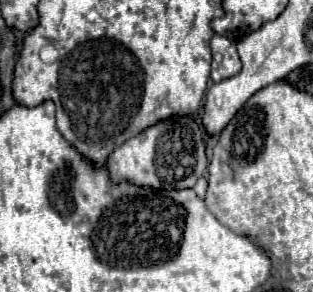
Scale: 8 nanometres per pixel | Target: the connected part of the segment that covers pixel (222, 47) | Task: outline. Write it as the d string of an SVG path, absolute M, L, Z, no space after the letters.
M214 34L210 40L212 48L212 80L220 82L240 72L242 64L236 52L236 44L224 36Z

